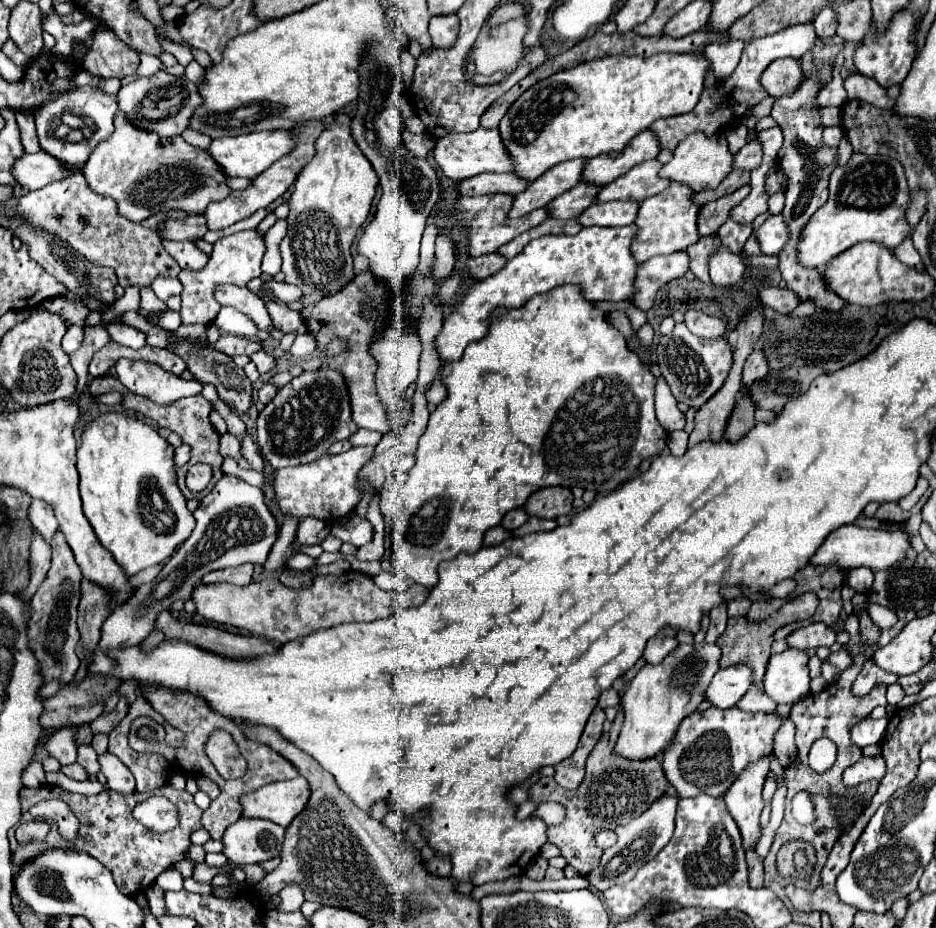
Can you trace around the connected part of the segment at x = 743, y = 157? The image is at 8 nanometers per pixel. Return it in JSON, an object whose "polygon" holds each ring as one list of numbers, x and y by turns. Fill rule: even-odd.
{"polygon":[[757,135,735,155,735,169,747,169,753,171,755,167,761,165,761,157,763,157,763,147,761,141,757,139]]}

